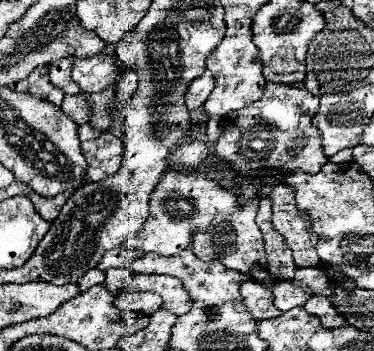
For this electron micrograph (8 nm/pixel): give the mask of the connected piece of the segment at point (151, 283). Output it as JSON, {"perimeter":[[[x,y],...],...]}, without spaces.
{"perimeter":[[[132,275],[130,289],[132,291],[158,293],[164,299],[162,309],[172,311],[176,315],[184,315],[192,307],[192,299],[188,301],[188,297],[190,297],[188,291],[184,289],[180,279],[176,279],[176,277],[168,277],[168,275]]]}

